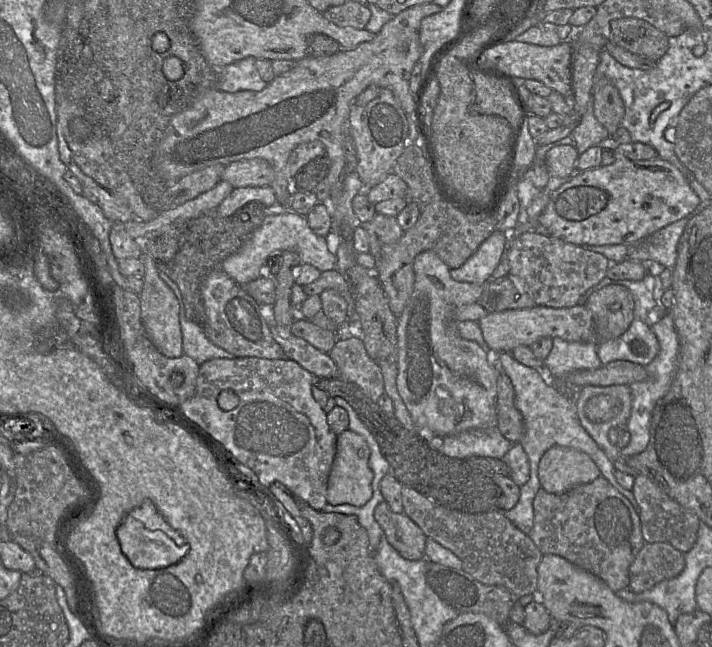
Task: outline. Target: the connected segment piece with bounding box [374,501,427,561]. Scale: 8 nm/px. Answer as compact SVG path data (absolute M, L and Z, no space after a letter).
M382 501L374 510L374 518L389 544L403 558L412 561L426 558L427 537L408 516L392 512L387 502Z

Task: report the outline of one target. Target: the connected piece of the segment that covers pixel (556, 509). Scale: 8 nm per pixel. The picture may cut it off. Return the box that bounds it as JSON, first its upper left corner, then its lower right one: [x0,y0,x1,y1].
[527,475,644,592]

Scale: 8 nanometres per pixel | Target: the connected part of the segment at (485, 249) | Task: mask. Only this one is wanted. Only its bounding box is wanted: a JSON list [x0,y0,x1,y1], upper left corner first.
[450,230,508,284]

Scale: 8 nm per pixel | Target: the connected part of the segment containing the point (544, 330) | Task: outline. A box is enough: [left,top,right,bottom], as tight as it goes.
[478,305,596,353]

